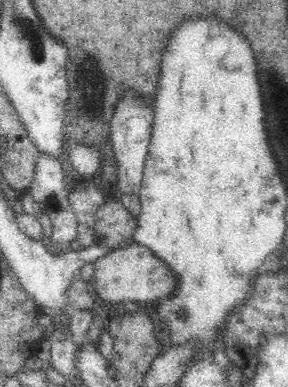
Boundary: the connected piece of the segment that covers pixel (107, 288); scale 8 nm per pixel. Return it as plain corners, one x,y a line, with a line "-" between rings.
132,243
124,247
111,249
106,255
94,261
93,283
89,287
95,299
102,299
113,307
118,303
144,304
164,299
178,285
178,276
166,262
160,261
146,246

